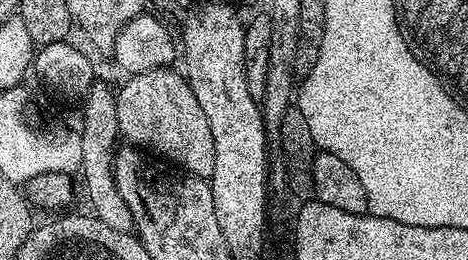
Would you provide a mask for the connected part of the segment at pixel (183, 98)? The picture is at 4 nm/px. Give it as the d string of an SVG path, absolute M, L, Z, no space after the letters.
M150 69L125 79L125 85L118 88L115 97L119 134L134 148L177 165L192 177L209 179L216 163L212 131L186 76L173 70Z

